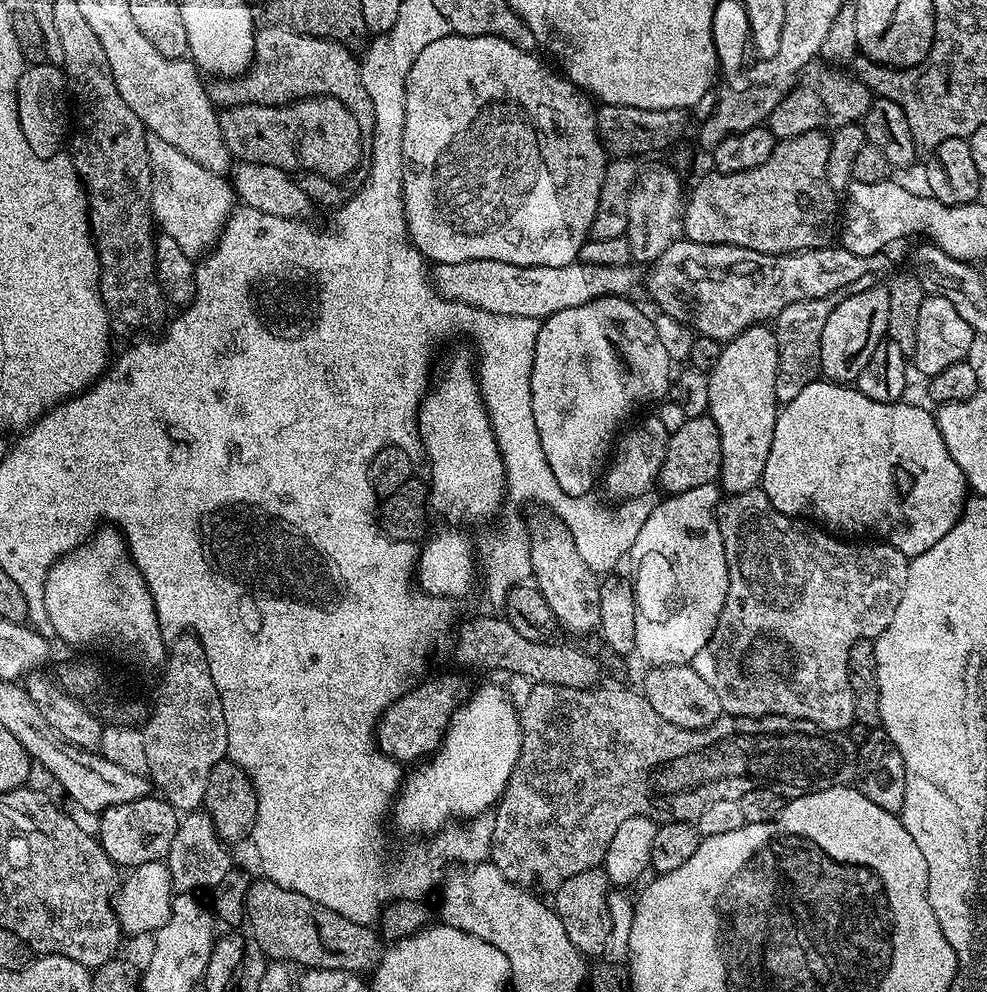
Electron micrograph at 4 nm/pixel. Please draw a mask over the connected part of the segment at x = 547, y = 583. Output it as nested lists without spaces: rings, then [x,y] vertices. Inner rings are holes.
[[[542,514],[536,521],[533,522],[532,526],[530,524],[530,532],[532,528],[532,545],[528,548],[528,553],[526,553],[527,559],[531,561],[532,564],[532,575],[534,577],[535,587],[540,589],[540,593],[546,598],[546,602],[550,602],[550,610],[558,621],[559,627],[561,629],[565,628],[568,632],[573,632],[576,636],[584,636],[587,632],[595,633],[599,629],[600,623],[598,622],[598,590],[600,589],[600,580],[595,572],[592,572],[586,563],[582,560],[582,555],[578,554],[578,550],[575,548],[574,538],[571,537],[571,532],[564,525],[559,518],[551,514]]]

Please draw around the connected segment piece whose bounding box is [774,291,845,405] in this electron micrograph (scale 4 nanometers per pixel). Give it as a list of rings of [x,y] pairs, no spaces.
[[[843,291],[830,294],[826,298],[810,298],[802,302],[793,302],[776,315],[774,331],[778,342],[778,374],[774,382],[777,401],[781,405],[789,404],[798,393],[806,390],[821,375],[820,371],[820,339],[822,326],[826,326],[826,318],[830,318],[830,310],[843,302]]]

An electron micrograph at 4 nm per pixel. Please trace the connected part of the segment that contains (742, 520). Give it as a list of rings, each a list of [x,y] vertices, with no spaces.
[[[760,486],[751,488],[749,492],[729,495],[719,505],[718,519],[728,567],[726,602],[710,642],[706,642],[702,650],[698,650],[698,654],[692,660],[692,668],[698,670],[702,679],[714,689],[714,694],[718,694],[721,709],[729,716],[789,716],[791,720],[814,724],[817,728],[824,729],[825,732],[847,733],[851,724],[856,722],[854,714],[856,694],[852,690],[852,683],[848,677],[848,651],[860,640],[875,641],[876,637],[881,636],[886,630],[886,626],[894,622],[894,610],[898,610],[898,602],[902,602],[902,594],[906,594],[909,557],[903,556],[897,548],[890,546],[887,542],[860,544],[855,548],[854,545],[847,544],[844,540],[835,540],[832,537],[835,535],[826,534],[823,527],[813,526],[803,519],[793,519],[791,516],[774,510],[774,506],[766,498],[763,487]]]

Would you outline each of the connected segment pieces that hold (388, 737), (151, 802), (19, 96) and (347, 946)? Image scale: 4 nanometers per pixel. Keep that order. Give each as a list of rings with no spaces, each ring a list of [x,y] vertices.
[[[452,672],[438,677],[437,680],[428,680],[425,684],[419,684],[399,696],[381,714],[380,723],[376,726],[376,743],[380,751],[397,762],[416,759],[419,761],[435,753],[440,741],[444,739],[445,732],[448,731],[448,725],[452,723],[452,716],[470,695],[467,682]]]
[[[156,794],[143,796],[134,802],[122,802],[122,806],[110,806],[105,812],[99,813],[98,820],[98,839],[104,853],[112,859],[113,864],[124,870],[137,868],[146,862],[164,860],[180,825],[177,809]]]
[[[51,62],[33,64],[23,69],[22,78],[16,87],[16,116],[20,132],[26,138],[30,150],[36,157],[50,158],[59,155],[60,144],[70,132],[68,112],[70,116],[70,102],[68,99],[67,80],[59,65]]]
[[[267,878],[259,879],[253,879],[248,885],[244,903],[246,928],[249,928],[247,931],[251,939],[256,941],[269,961],[287,962],[292,966],[301,964],[300,968],[304,970],[341,968],[359,974],[375,970],[385,945],[371,927],[350,922],[350,918],[306,898],[306,894],[286,890]]]

